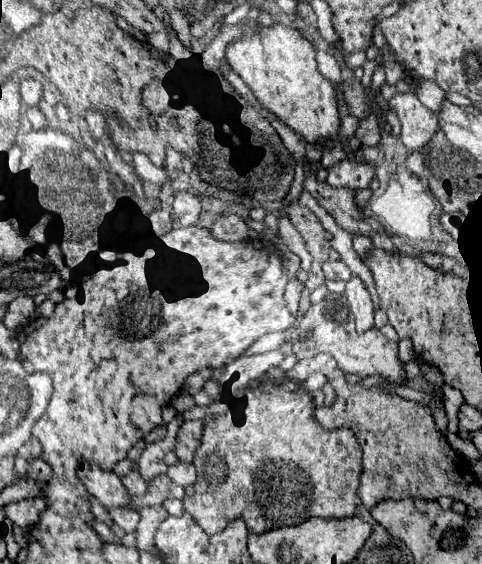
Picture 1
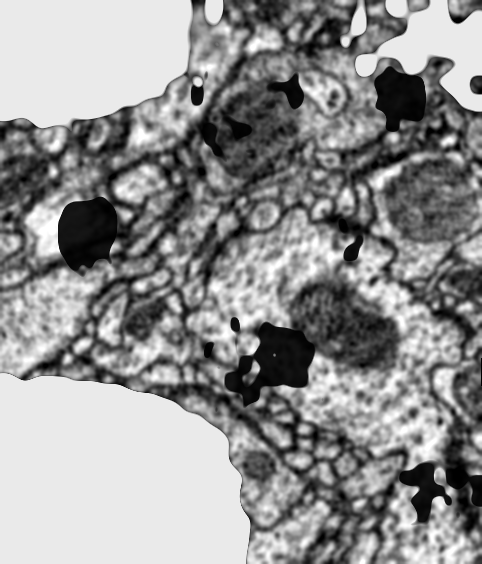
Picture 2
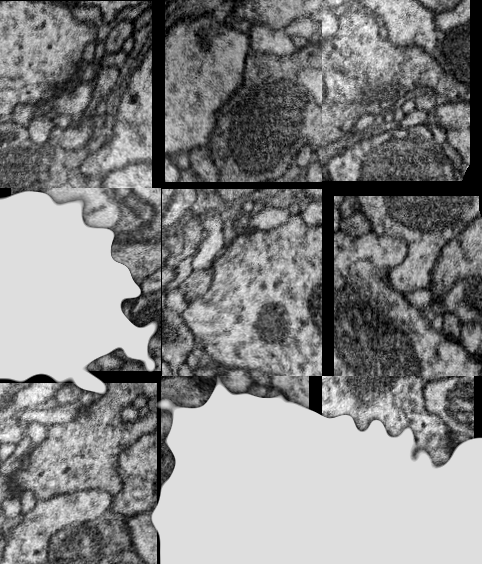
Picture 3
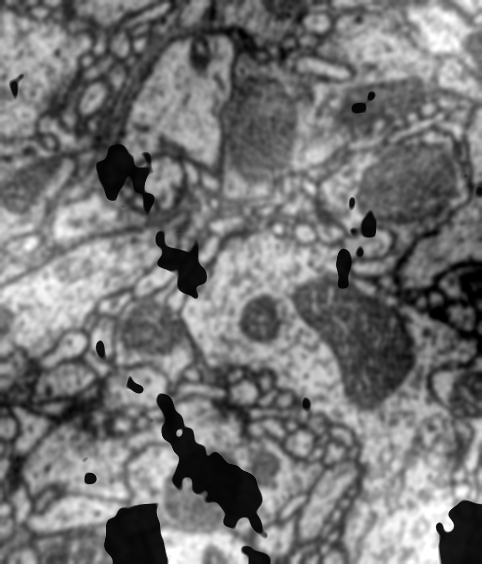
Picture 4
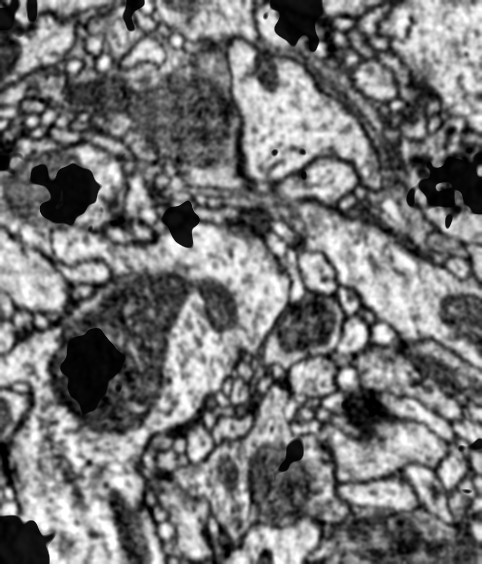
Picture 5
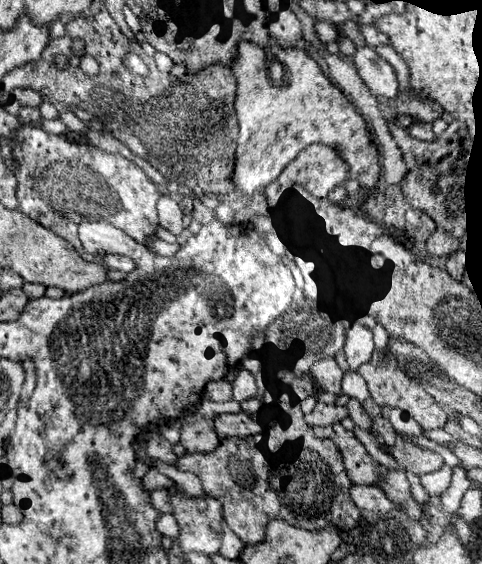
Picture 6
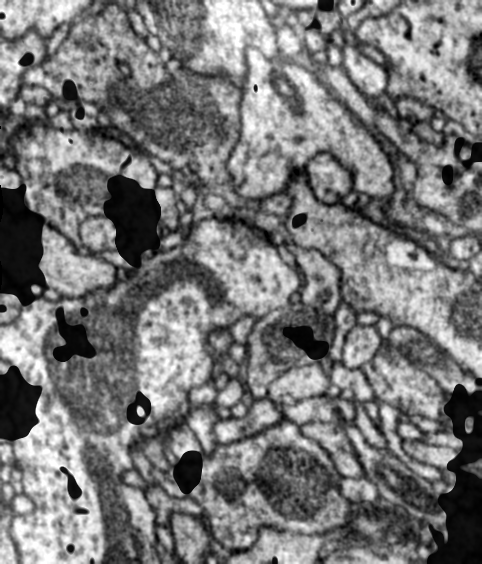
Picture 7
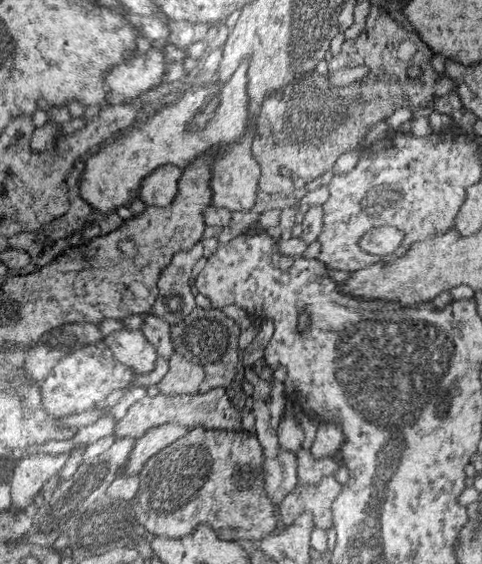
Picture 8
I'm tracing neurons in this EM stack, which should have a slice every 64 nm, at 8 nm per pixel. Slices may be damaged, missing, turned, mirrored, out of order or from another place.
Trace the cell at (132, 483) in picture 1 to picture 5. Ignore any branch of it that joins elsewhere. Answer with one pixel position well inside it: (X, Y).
(167, 461)

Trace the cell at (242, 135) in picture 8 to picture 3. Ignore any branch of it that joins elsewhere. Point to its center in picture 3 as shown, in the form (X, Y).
(199, 58)

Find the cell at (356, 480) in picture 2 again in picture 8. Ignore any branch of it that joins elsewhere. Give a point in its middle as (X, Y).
(289, 548)

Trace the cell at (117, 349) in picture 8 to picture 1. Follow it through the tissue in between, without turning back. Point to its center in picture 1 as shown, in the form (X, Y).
(357, 292)

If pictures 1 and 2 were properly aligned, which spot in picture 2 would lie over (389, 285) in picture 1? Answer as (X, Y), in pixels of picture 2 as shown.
(78, 298)

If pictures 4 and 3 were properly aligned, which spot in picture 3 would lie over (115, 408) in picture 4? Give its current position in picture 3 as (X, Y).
(118, 406)

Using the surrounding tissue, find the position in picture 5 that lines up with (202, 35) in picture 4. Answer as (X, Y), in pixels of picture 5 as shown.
(261, 46)

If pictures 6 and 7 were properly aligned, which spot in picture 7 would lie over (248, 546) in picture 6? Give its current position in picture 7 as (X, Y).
(233, 553)

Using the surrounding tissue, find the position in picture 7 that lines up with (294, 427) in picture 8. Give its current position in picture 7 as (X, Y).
(180, 441)

